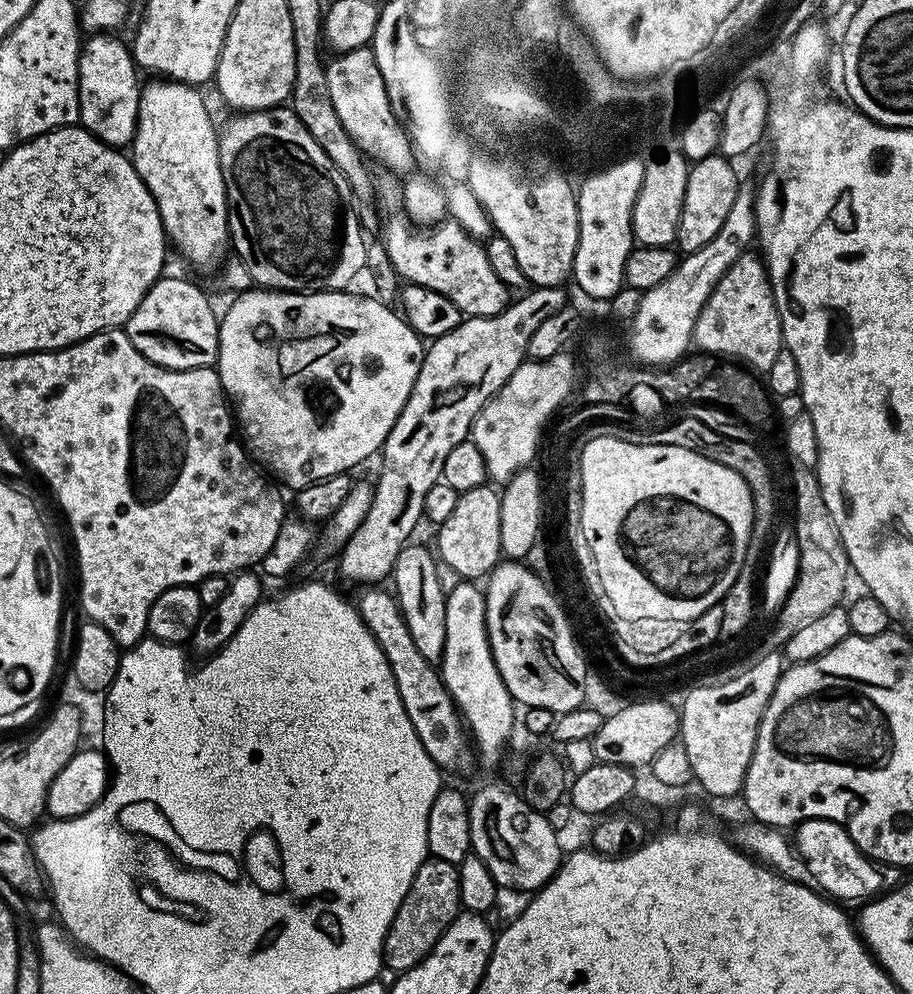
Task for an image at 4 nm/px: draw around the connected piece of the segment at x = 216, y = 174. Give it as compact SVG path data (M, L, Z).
M167 78L149 80L152 81L140 88L130 159L158 206L171 247L175 251L177 248L190 263L212 268L230 252L228 191L222 174L217 125L212 125L199 87Z

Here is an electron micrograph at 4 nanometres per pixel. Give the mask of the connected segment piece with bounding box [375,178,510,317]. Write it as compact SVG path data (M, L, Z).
M377 179L375 191L378 193L378 204L384 207L382 241L399 279L426 286L438 294L446 294L446 298L450 298L450 302L454 302L465 317L493 316L503 312L510 303L510 295L503 278L488 261L488 252L482 246L484 244L451 218L431 226L417 226L402 207L402 192L395 184L397 181L387 179Z

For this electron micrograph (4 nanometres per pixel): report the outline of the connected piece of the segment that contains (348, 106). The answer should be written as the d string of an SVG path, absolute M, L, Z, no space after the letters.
M371 47L355 48L349 52L333 55L331 58L330 62L328 60L325 63L326 83L334 110L345 132L363 155L380 162L391 171L389 172L391 175L398 178L410 176L418 166L416 154L396 112L390 106L381 70L378 69Z

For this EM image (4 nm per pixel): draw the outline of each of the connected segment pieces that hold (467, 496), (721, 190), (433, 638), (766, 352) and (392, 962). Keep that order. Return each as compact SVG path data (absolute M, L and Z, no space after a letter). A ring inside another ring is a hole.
M485 486L461 492L458 506L454 506L450 518L446 518L446 522L438 525L437 532L440 533L436 536L437 549L435 548L435 551L438 553L443 567L457 572L460 575L457 577L468 582L476 582L487 577L502 560L500 551L500 539L502 538L500 492L495 487L492 487L493 489L491 487Z
M713 154L695 161L689 167L676 235L681 253L687 254L706 246L706 242L710 242L710 238L714 238L714 234L722 230L722 222L726 222L726 214L730 211L730 206L734 206L734 198L742 187L742 180L736 177L732 164L731 159Z
M409 542L404 545L398 554L396 565L392 568L390 580L391 583L396 583L394 595L422 658L438 662L446 646L446 588L445 585L440 585L441 569L438 567L437 557L416 543Z
M755 251L743 252L738 262L734 262L726 270L726 274L722 274L718 286L714 286L714 294L710 294L706 306L702 306L702 314L698 314L692 339L695 347L700 347L704 352L717 352L720 358L735 358L756 370L768 369L774 363L774 358L778 358L782 347L780 315L772 297L772 287L768 281L768 272L764 269L764 261Z
M424 860L422 866L418 866L418 874L414 874L414 882L410 882L410 890L406 890L406 898L402 898L402 906L398 906L388 927L384 939L383 967L393 968L393 973L399 974L418 966L418 962L430 954L438 938L442 938L461 911L459 867L445 860Z

